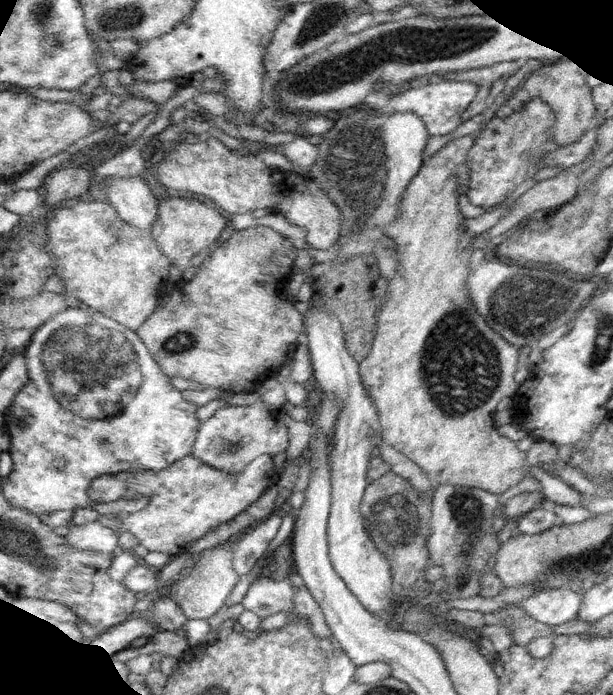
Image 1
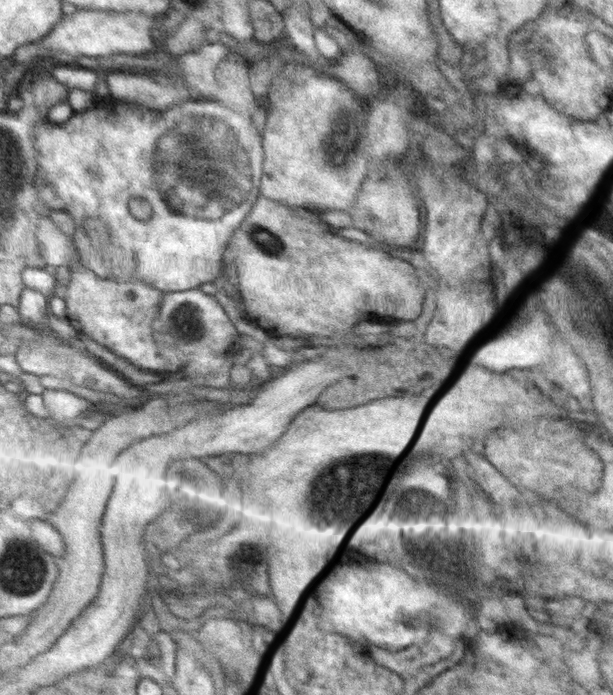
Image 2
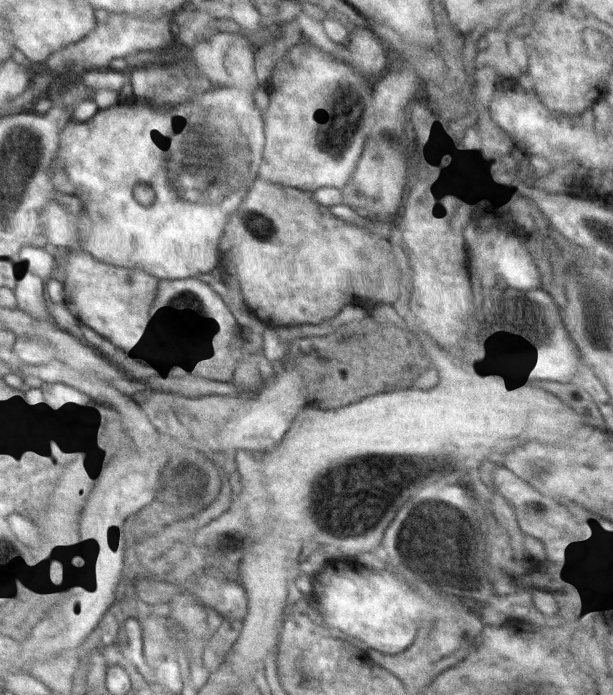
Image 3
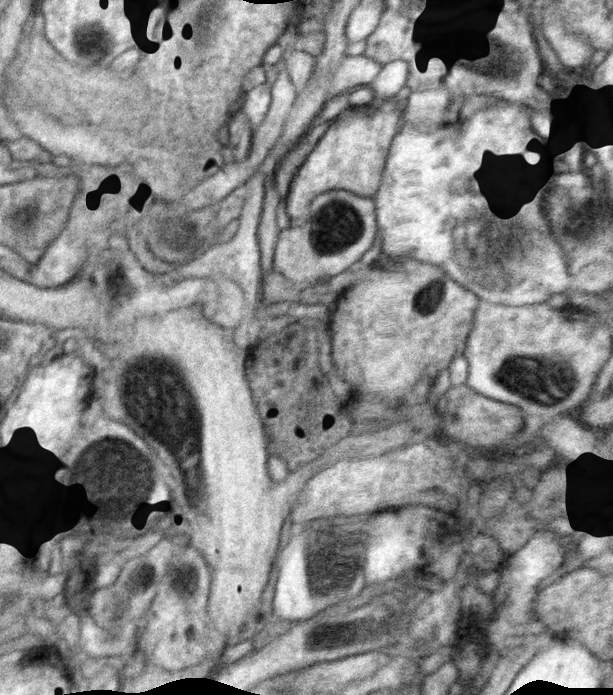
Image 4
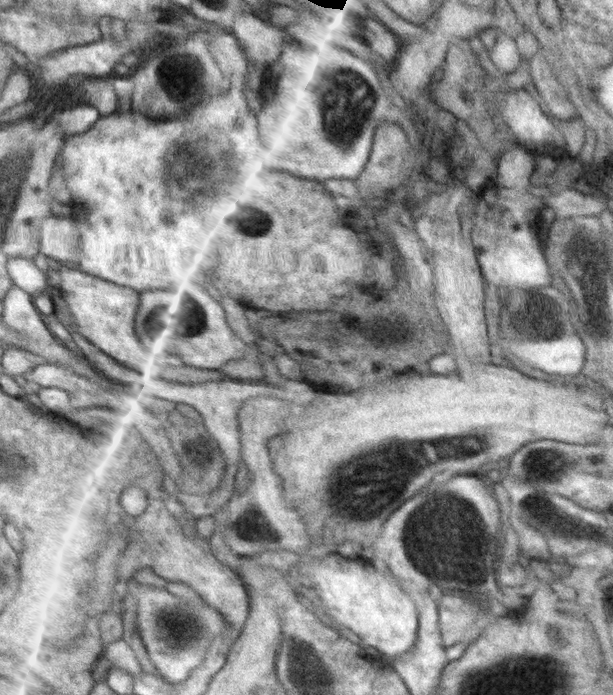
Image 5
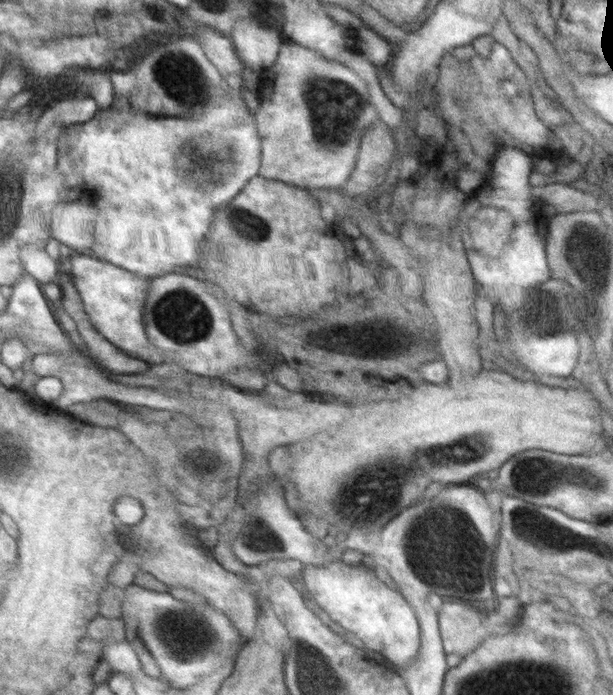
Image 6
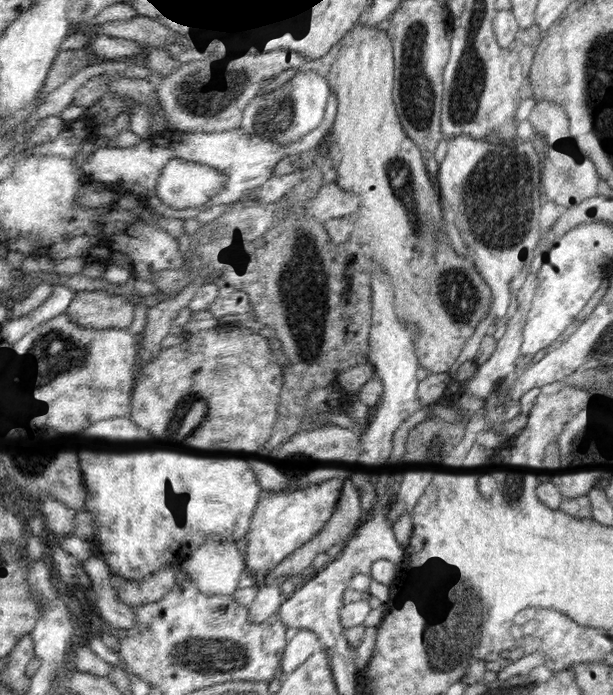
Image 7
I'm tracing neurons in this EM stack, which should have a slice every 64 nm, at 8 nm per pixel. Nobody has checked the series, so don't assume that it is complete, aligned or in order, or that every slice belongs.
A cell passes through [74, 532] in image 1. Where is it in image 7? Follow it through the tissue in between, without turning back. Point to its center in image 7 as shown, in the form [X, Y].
[217, 566]

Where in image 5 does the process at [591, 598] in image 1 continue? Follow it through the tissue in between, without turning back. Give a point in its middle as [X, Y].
[152, 688]

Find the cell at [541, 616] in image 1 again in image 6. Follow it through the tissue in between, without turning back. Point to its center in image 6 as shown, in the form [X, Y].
[190, 641]

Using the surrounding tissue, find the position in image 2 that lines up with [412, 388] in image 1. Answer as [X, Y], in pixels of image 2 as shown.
[310, 460]

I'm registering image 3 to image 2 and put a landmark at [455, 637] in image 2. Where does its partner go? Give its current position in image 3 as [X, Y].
[459, 635]

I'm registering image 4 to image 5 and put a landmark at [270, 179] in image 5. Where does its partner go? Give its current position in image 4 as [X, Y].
[467, 314]

